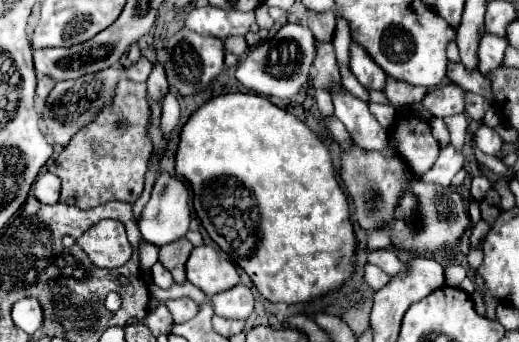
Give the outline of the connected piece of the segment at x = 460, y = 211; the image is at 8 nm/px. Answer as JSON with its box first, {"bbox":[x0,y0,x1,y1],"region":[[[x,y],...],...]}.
{"bbox":[392,183,468,253],"region":[[[412,183],[410,185],[412,193],[418,195],[420,199],[420,217],[422,217],[422,229],[420,231],[412,231],[408,229],[406,223],[402,221],[394,221],[394,229],[392,229],[392,243],[396,247],[402,247],[410,253],[436,253],[438,247],[454,247],[454,243],[458,241],[458,237],[464,233],[464,229],[468,227],[468,215],[466,215],[466,207],[464,207],[464,199],[460,197],[458,191],[452,191],[452,187],[438,187],[432,183]]]}

